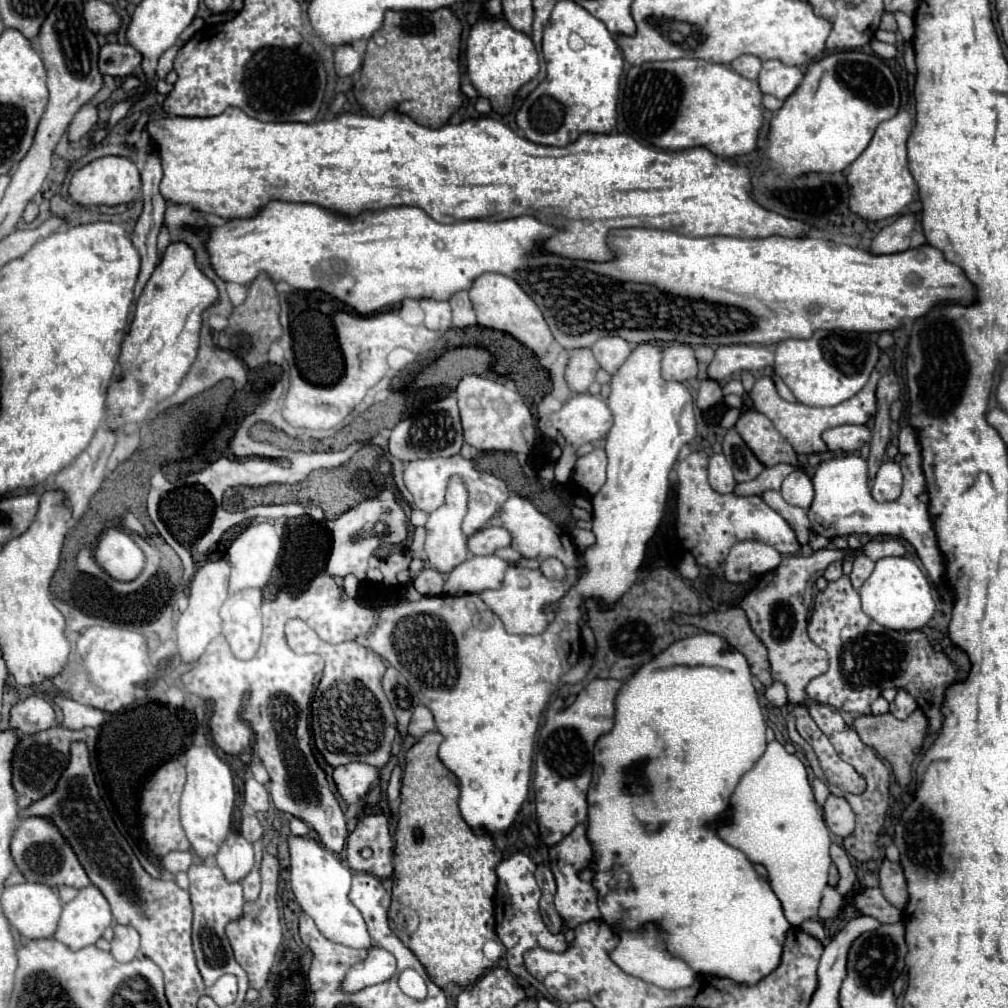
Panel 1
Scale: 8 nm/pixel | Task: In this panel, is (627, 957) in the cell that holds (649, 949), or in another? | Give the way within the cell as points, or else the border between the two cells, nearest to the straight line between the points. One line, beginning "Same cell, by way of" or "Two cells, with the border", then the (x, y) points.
Same cell, by way of (637, 951)

